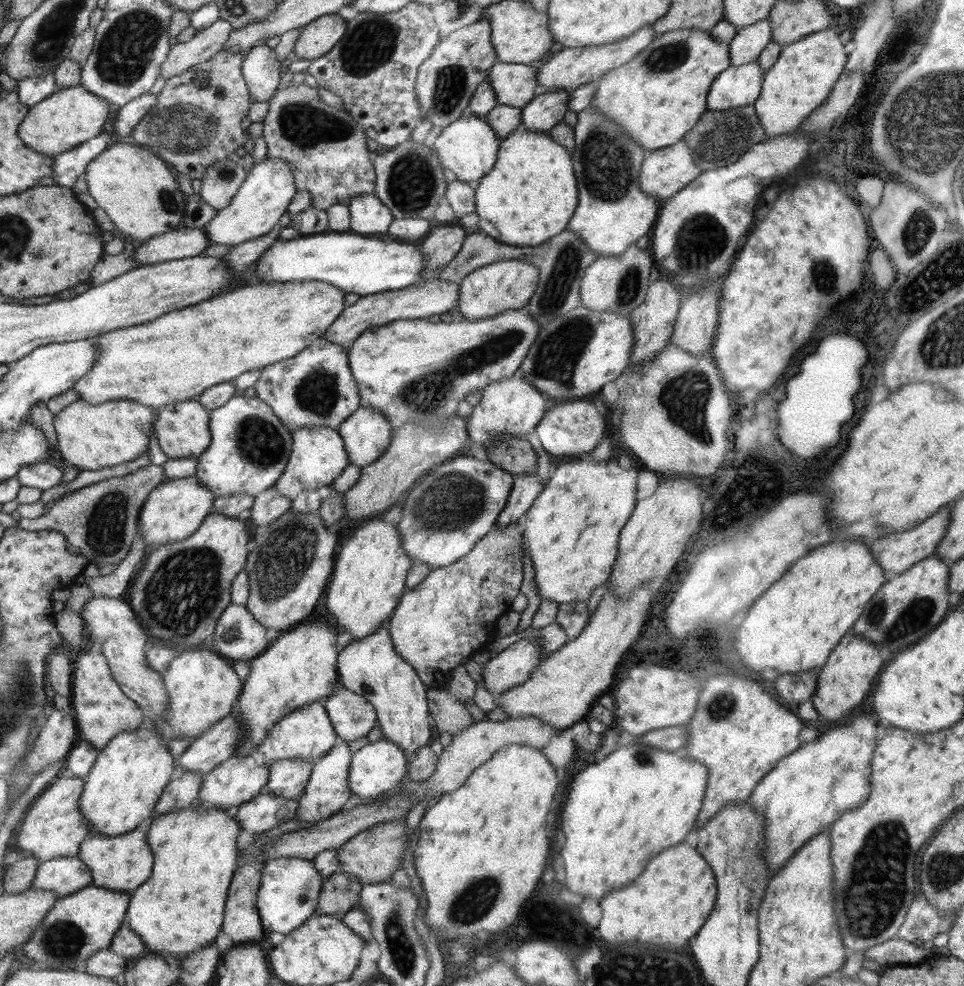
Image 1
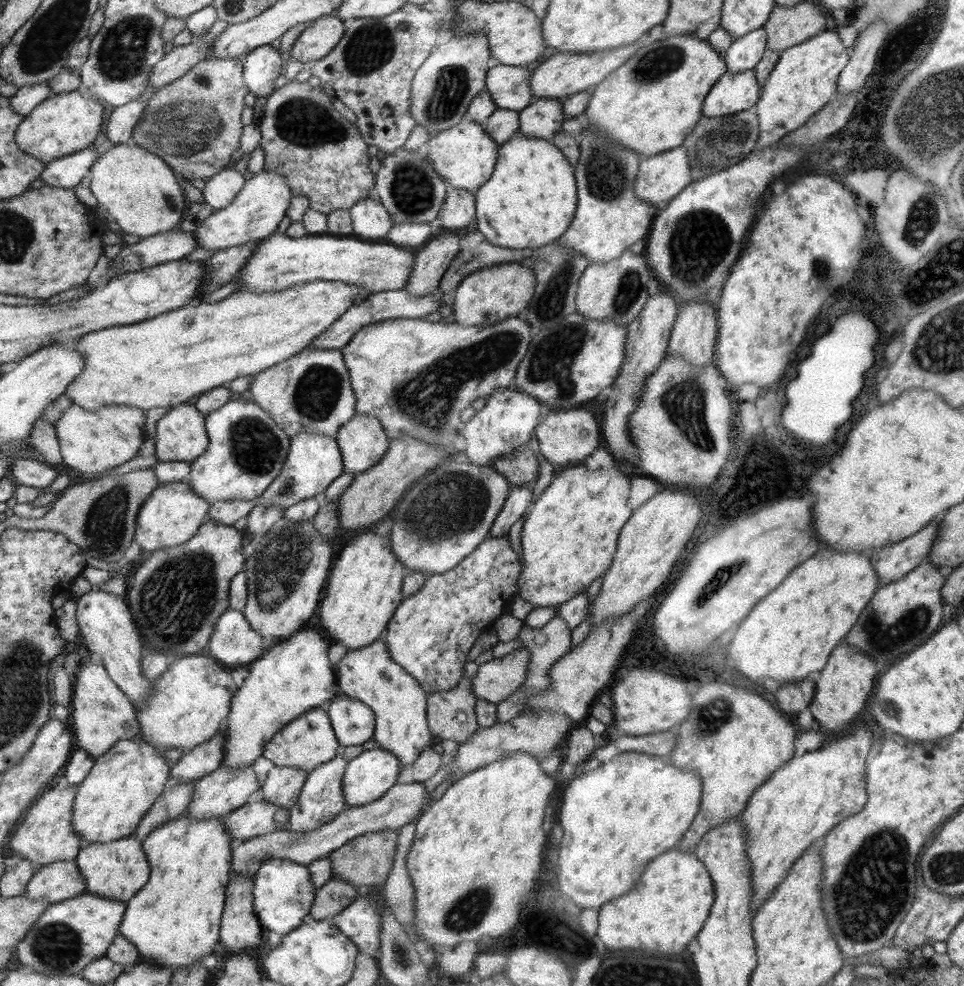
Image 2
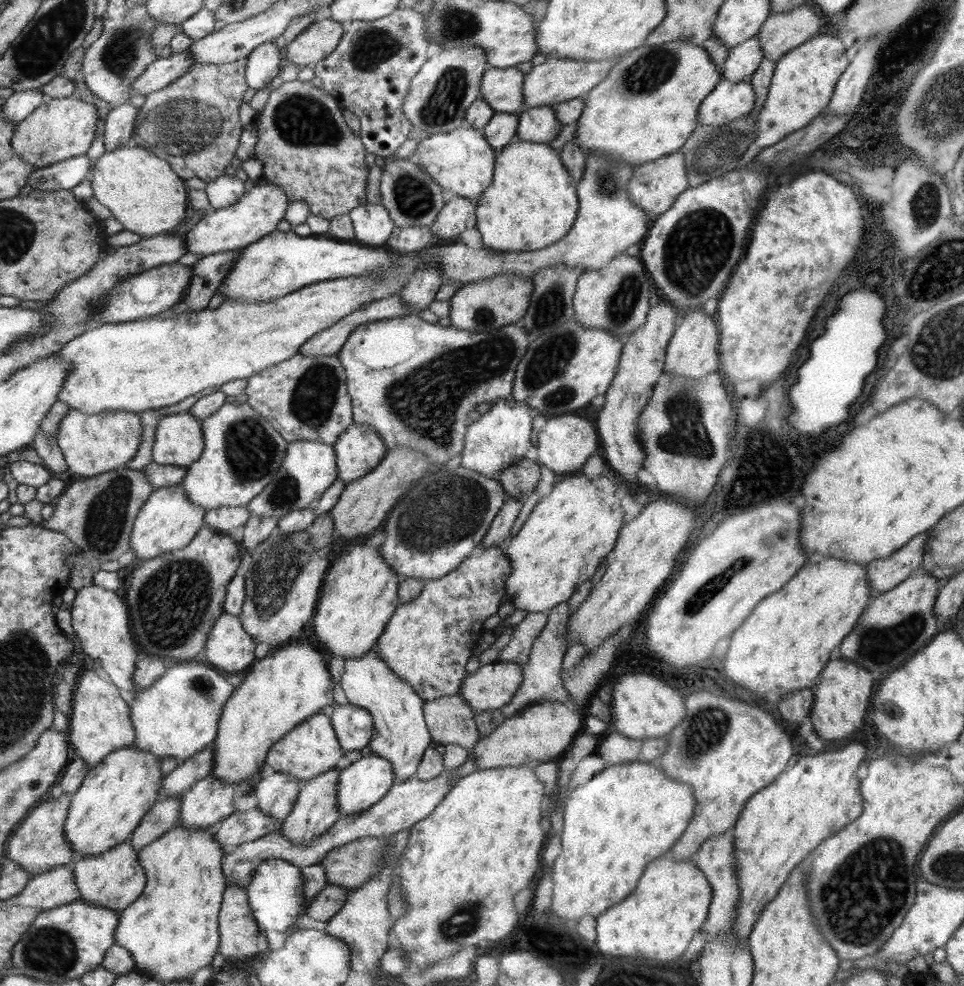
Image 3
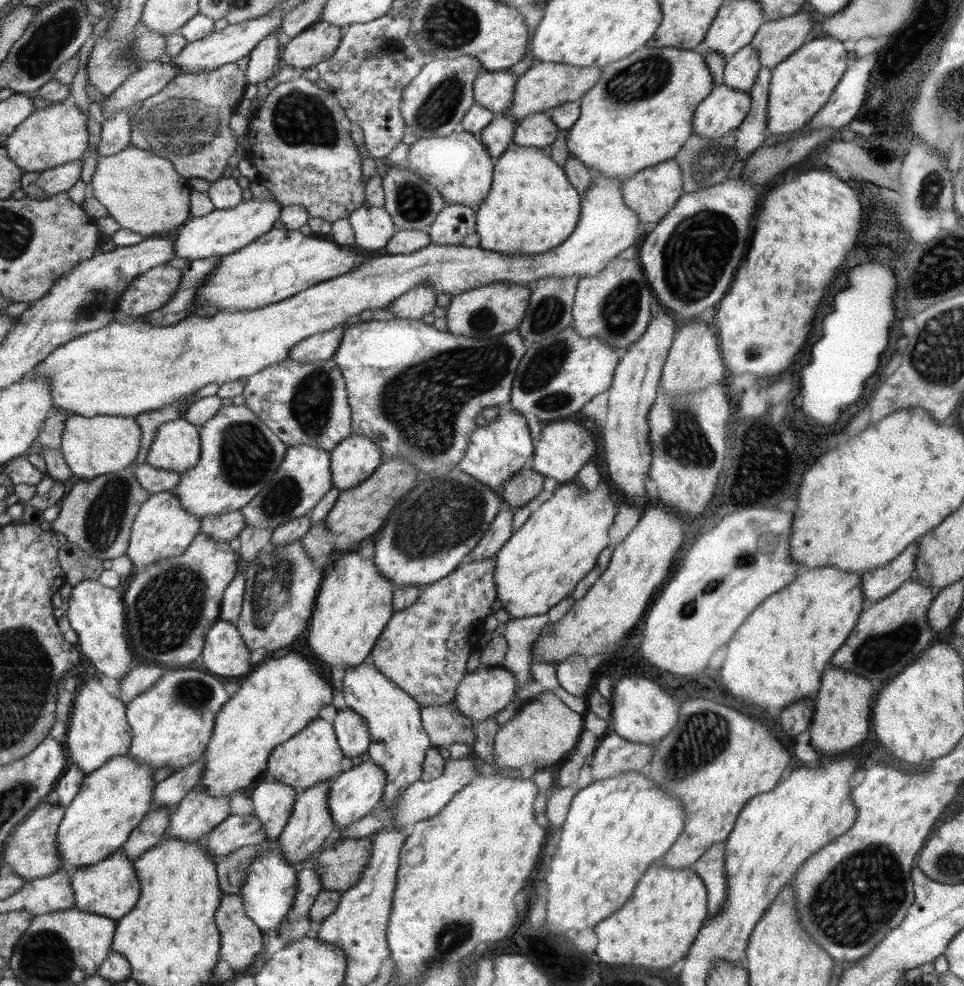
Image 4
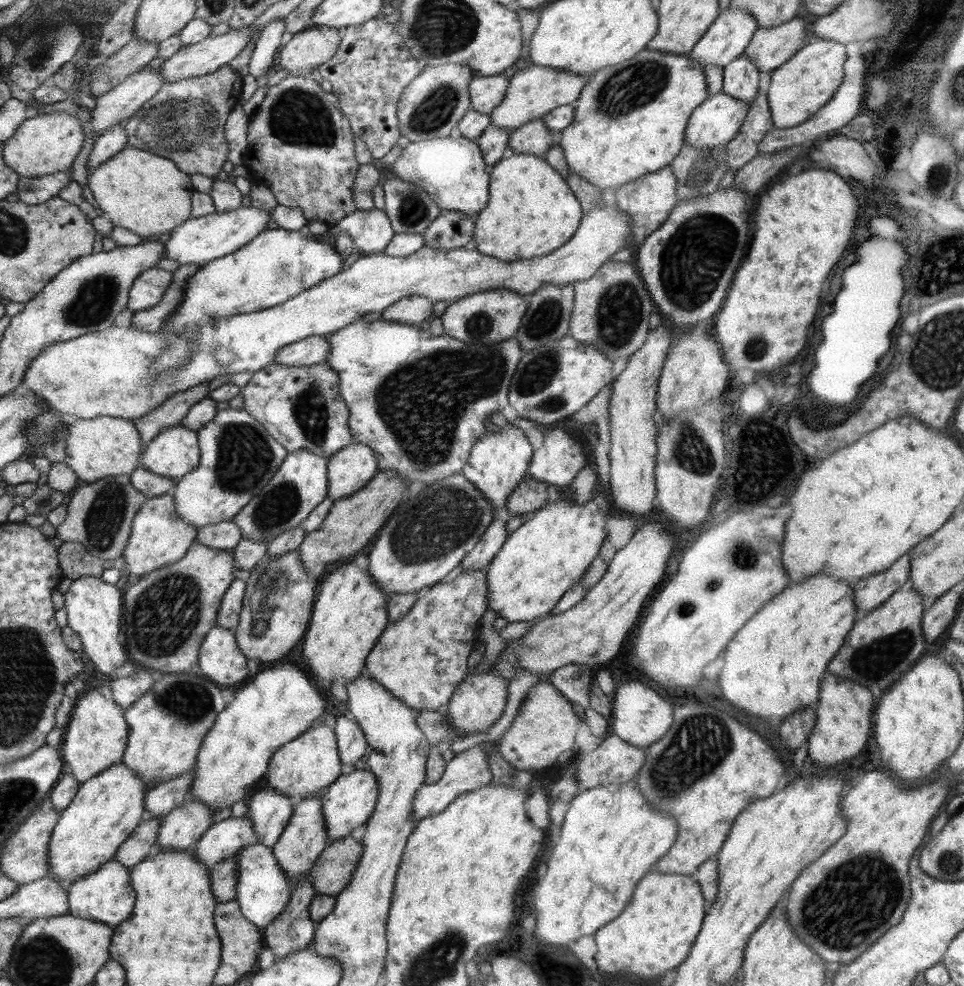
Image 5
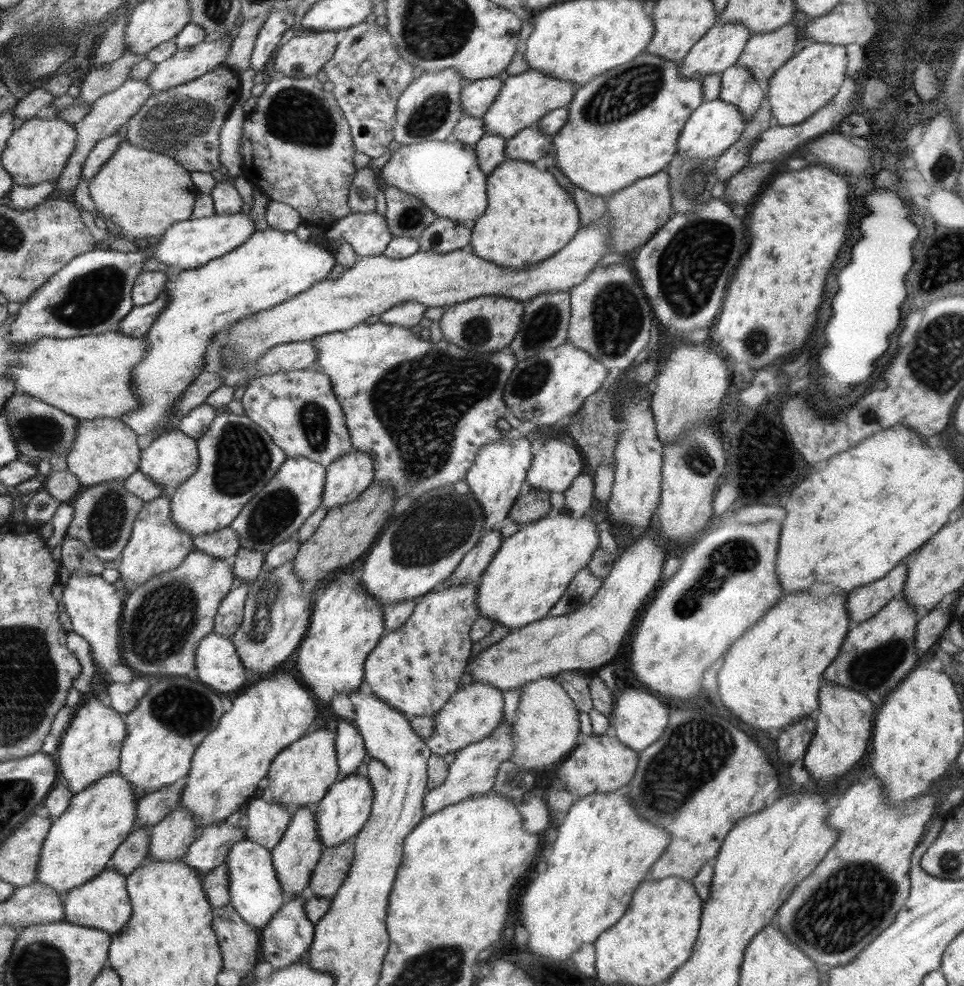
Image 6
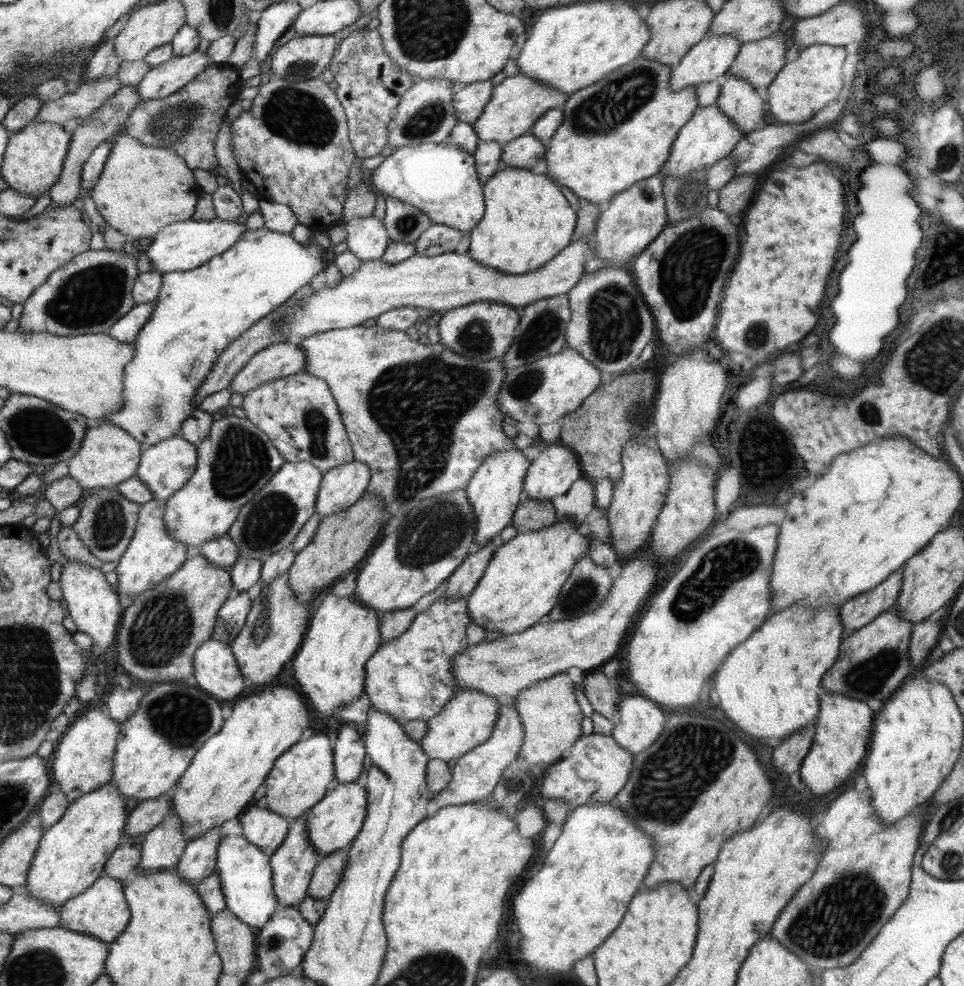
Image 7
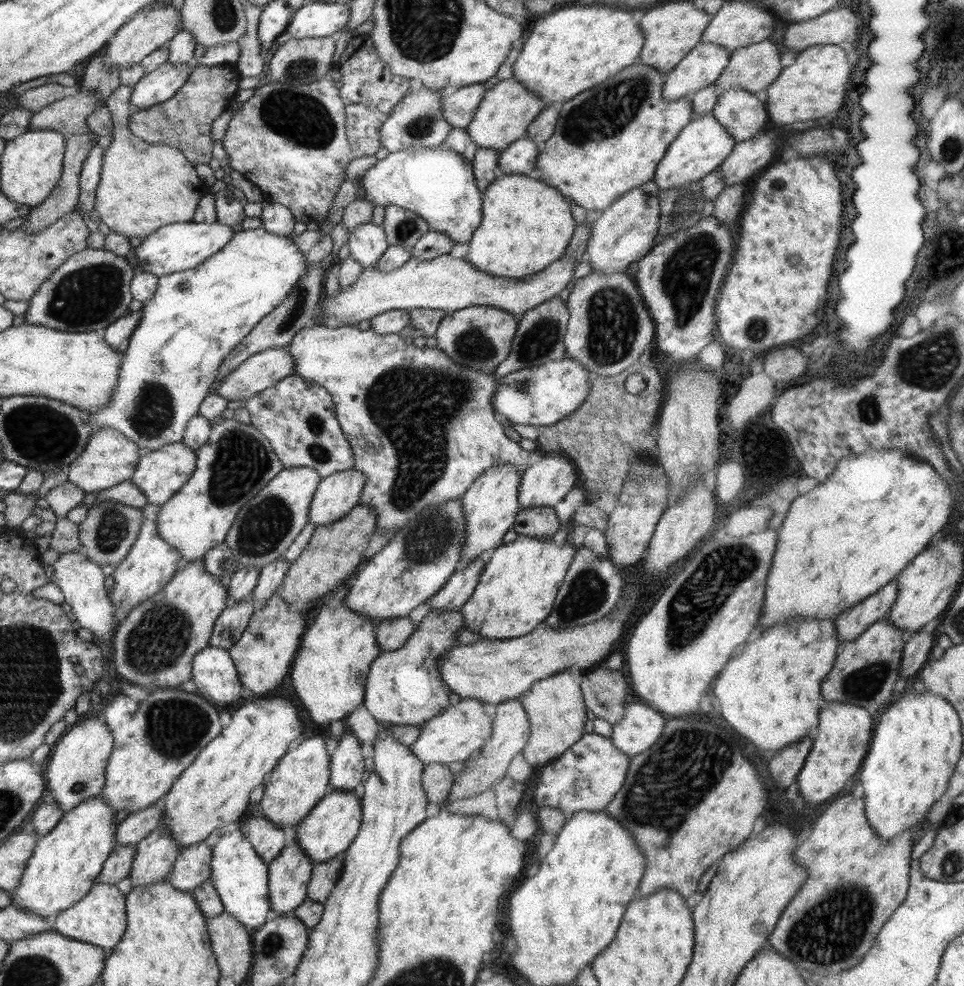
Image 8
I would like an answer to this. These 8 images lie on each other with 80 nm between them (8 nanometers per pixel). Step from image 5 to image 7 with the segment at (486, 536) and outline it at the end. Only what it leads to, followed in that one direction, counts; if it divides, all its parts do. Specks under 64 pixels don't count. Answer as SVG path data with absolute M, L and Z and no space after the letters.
M497 534L494 538L491 538L486 546L479 547L473 554L469 554L459 568L448 577L448 587L443 596L447 598L469 596L482 578L495 550L498 550L503 543L503 540Z

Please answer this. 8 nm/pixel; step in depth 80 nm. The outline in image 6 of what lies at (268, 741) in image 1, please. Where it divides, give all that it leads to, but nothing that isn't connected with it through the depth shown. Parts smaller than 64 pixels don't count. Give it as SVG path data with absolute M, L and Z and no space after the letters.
M318 728L310 735L299 738L283 748L272 759L266 776L269 783L263 792L264 799L280 803L291 812L298 807L312 806L320 801L329 787L332 787L338 774L334 735L328 729Z

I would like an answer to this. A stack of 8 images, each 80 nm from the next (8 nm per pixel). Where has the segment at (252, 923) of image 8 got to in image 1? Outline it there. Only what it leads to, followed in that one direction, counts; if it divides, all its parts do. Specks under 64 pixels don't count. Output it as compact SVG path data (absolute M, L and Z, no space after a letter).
M296 857L270 859L264 866L257 894L256 906L261 924L285 935L291 933L315 914L323 884L322 875L314 867L313 860Z

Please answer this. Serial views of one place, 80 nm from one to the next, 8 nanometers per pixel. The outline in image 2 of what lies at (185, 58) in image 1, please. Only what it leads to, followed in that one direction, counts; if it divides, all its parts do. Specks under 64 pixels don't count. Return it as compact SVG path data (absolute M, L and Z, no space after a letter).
M216 20L212 28L190 44L180 46L174 45L157 62L149 74L147 86L162 88L170 84L173 80L184 76L197 62L206 60L209 56L209 44L219 35L229 24L225 20Z

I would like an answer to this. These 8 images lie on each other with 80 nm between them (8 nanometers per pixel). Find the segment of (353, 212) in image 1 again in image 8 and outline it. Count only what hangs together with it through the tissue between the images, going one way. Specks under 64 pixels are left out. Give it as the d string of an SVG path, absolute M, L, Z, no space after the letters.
M371 222L359 224L347 242L352 255L363 268L374 266L389 247L386 233L380 225Z

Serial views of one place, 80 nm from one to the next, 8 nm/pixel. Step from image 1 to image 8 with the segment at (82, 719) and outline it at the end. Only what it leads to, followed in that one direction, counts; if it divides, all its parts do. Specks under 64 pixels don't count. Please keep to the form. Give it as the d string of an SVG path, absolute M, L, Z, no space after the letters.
M96 718L72 725L50 752L50 762L46 768L46 788L54 794L54 801L62 813L72 811L91 796L101 794L105 783L105 768L108 764L114 739L107 724Z

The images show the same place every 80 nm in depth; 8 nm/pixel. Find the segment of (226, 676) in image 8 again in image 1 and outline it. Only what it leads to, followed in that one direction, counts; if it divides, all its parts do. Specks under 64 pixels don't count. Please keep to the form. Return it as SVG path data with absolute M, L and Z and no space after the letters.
M230 603L226 606L213 633L212 650L232 662L249 662L270 645L266 639L266 628L245 605Z

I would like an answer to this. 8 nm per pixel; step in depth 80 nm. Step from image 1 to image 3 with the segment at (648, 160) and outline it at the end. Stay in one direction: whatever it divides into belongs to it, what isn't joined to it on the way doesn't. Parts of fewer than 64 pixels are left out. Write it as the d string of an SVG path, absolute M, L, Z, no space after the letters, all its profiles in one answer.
M677 150L675 153L663 156L652 162L645 162L638 165L632 173L627 191L631 201L642 210L648 213L648 220L656 219L665 210L668 210L672 203L689 187L687 179L684 155Z

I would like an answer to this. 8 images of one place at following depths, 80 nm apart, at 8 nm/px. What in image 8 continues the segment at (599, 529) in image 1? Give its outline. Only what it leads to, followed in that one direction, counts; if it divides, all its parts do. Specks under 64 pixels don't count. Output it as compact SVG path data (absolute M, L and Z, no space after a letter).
M518 535L515 541L502 544L487 555L485 567L471 597L461 606L464 615L463 628L471 630L483 638L497 640L518 637L532 632L543 624L552 613L559 586L566 576L568 567L577 551L566 541L566 545L556 545L551 538L534 538Z

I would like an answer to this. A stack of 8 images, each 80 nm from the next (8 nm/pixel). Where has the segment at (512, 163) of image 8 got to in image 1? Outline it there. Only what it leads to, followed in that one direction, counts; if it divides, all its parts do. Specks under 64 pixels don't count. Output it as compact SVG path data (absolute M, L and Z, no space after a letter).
M565 90L539 91L521 108L521 126L528 130L549 133L568 112L569 92Z

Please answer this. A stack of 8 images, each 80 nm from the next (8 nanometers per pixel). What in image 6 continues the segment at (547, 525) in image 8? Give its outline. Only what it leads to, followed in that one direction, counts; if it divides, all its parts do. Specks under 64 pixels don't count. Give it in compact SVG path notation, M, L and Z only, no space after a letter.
M525 487L510 509L508 517L522 526L546 516L550 510L548 491Z

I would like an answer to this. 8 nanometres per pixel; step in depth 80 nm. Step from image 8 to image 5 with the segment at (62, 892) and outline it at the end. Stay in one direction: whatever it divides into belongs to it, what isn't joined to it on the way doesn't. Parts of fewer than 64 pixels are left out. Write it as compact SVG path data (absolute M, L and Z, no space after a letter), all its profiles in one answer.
M122 762L86 782L80 783L70 774L59 778L49 792L53 810L61 814L48 844L49 875L68 885L113 860L120 846L147 817L144 799L148 790L141 776Z

